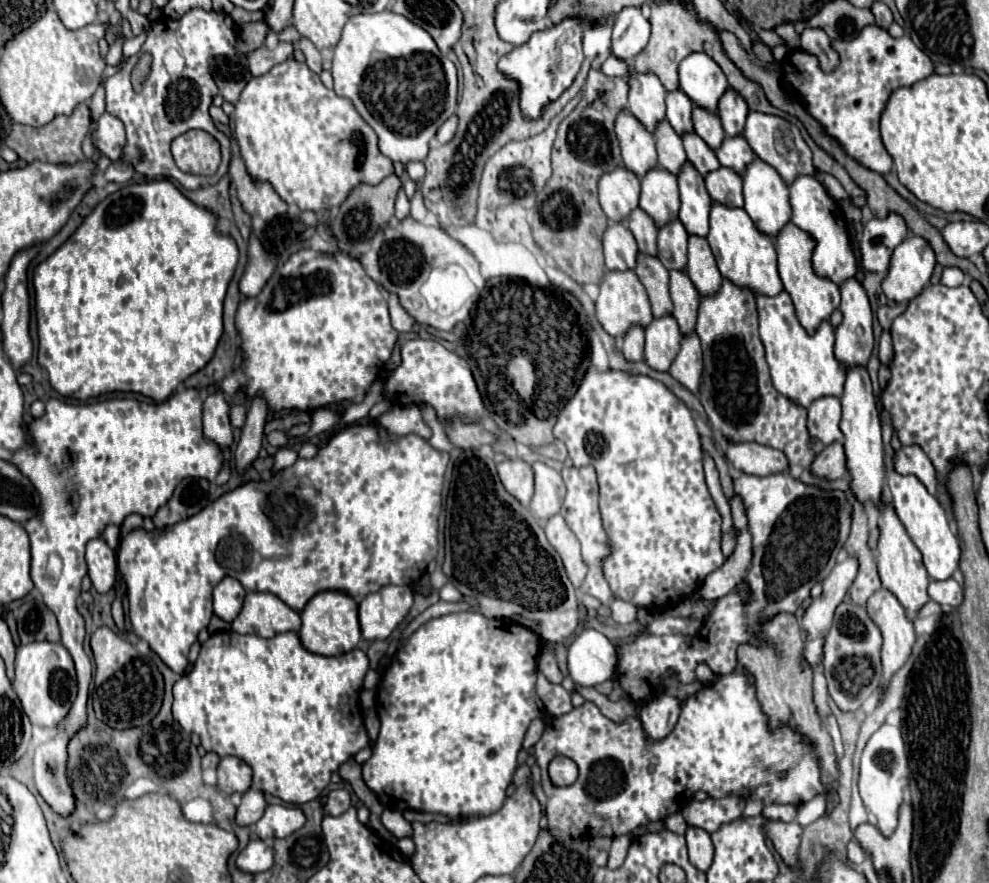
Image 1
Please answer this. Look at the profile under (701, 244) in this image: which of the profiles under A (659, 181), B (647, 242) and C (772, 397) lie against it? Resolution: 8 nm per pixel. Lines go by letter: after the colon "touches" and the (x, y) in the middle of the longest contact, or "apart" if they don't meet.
A: apart
B: apart
C: touches (715, 289)

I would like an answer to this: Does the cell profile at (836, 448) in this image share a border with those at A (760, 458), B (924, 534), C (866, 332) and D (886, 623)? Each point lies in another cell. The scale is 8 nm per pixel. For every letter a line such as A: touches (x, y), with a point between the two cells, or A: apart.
A: apart
B: apart
C: apart
D: apart

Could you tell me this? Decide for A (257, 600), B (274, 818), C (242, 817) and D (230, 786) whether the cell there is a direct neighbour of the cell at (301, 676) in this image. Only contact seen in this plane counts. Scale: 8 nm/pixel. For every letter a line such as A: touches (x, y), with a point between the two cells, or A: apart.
A: touches (260, 635)
B: touches (292, 804)
C: touches (258, 789)
D: touches (244, 763)

